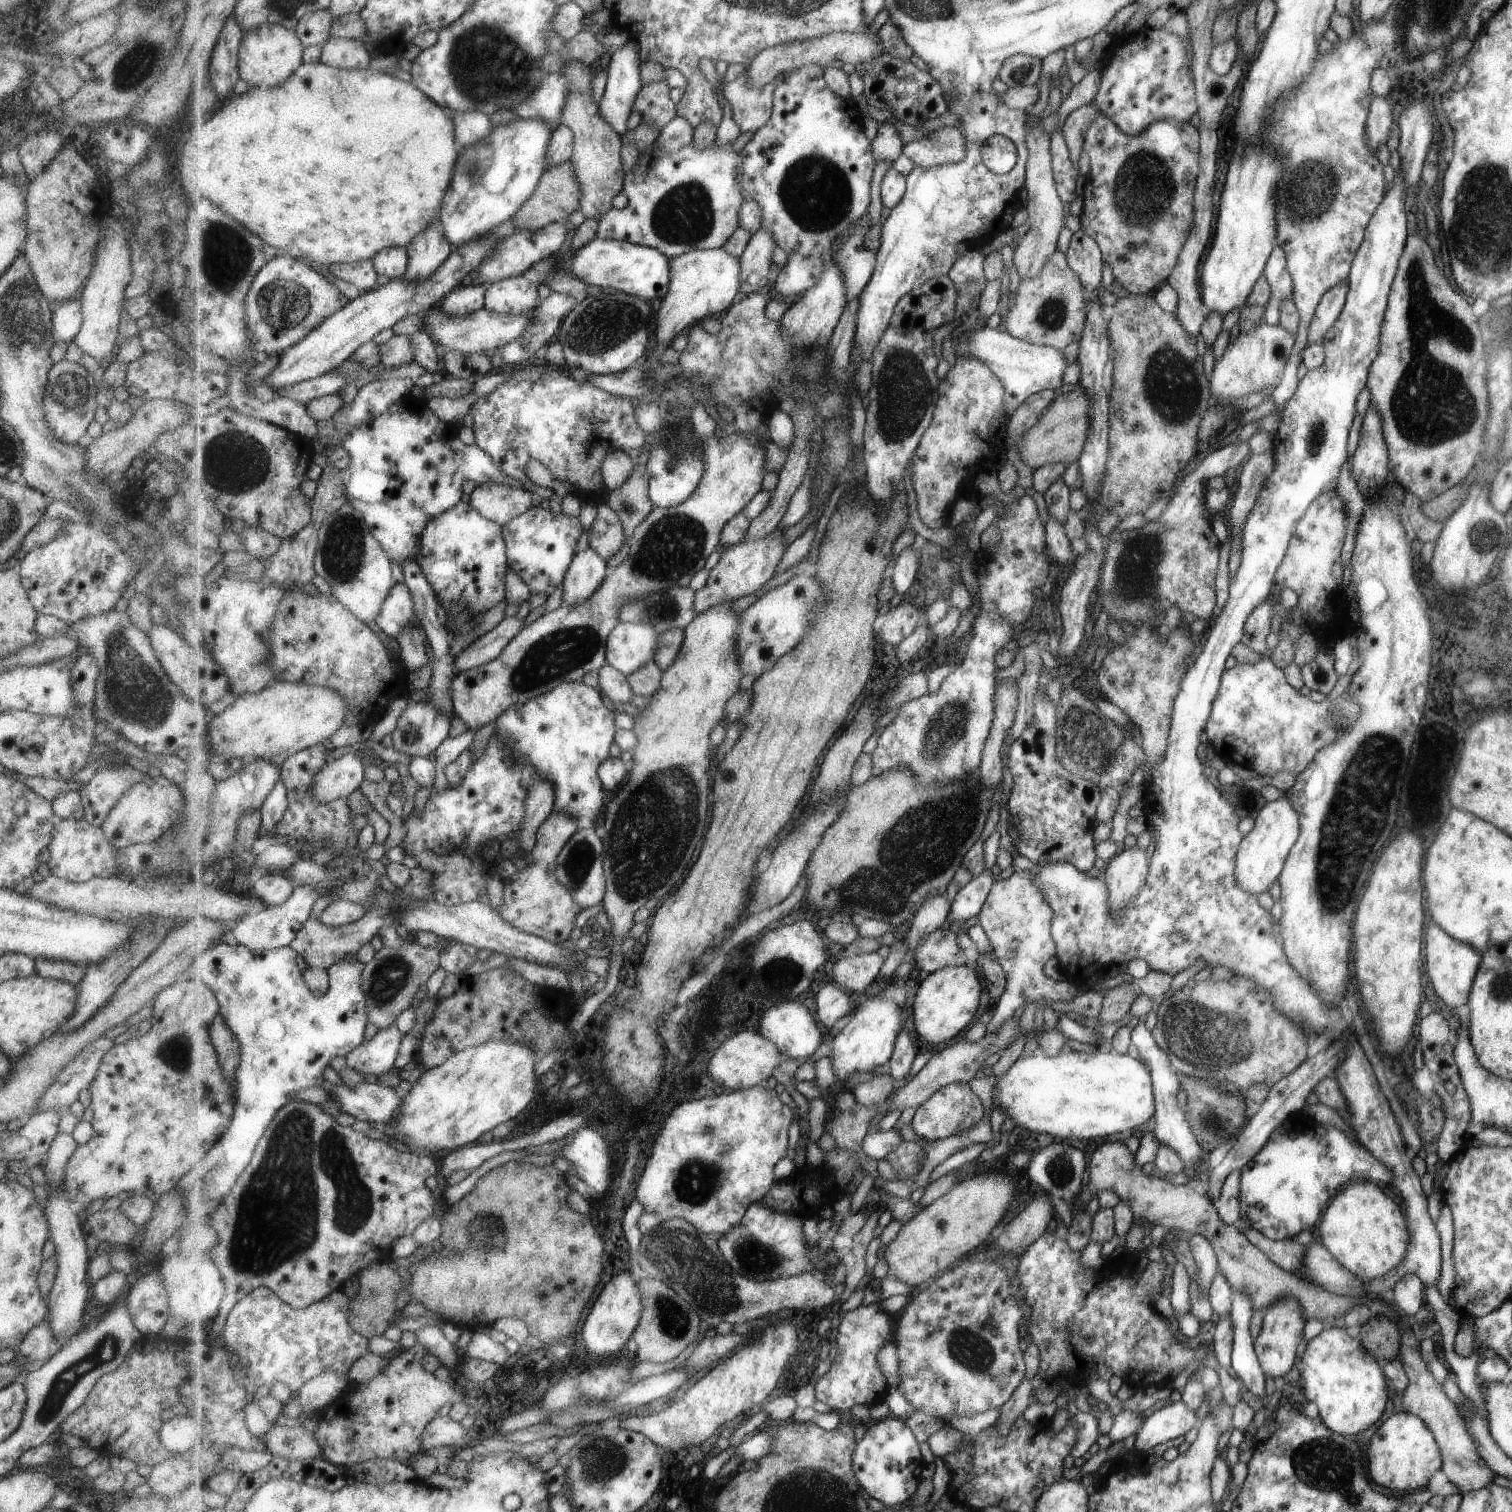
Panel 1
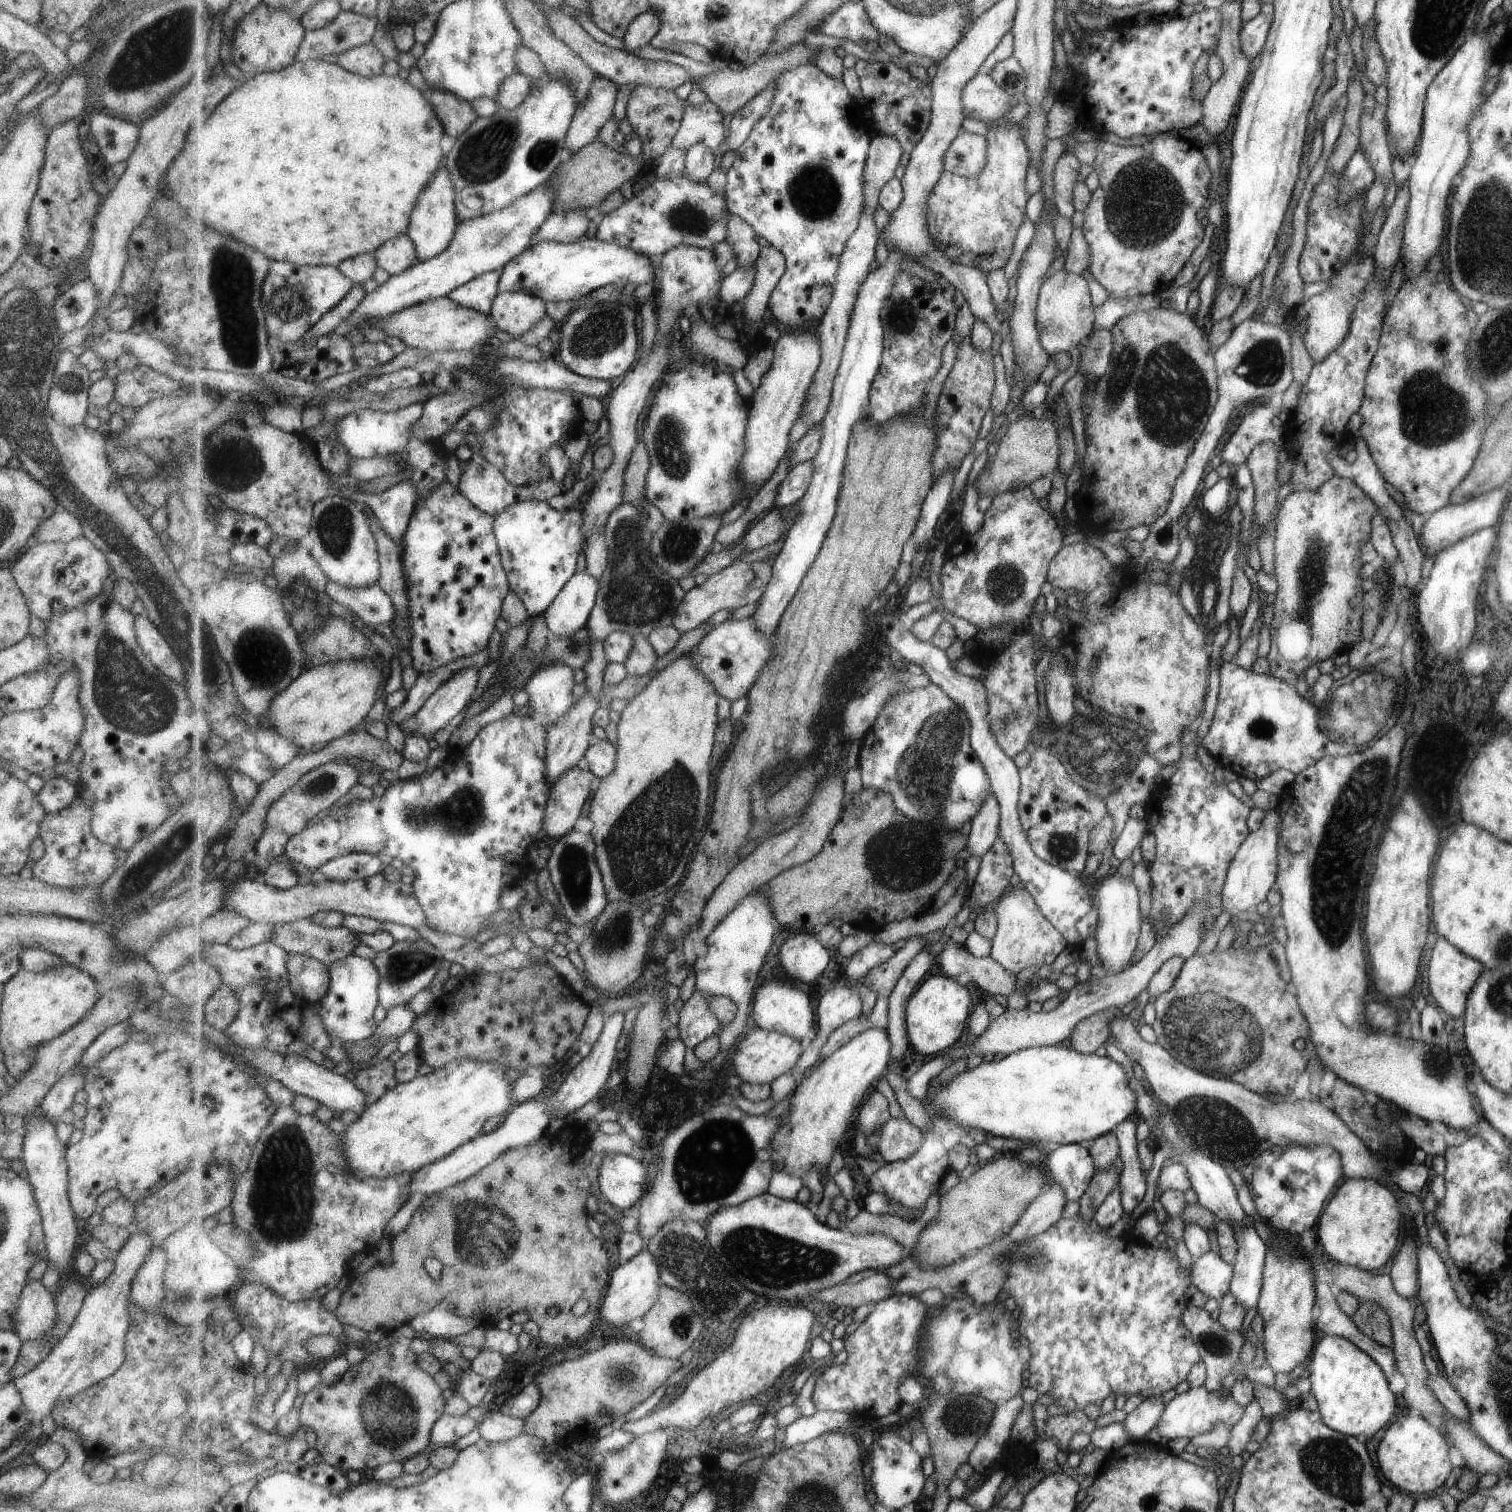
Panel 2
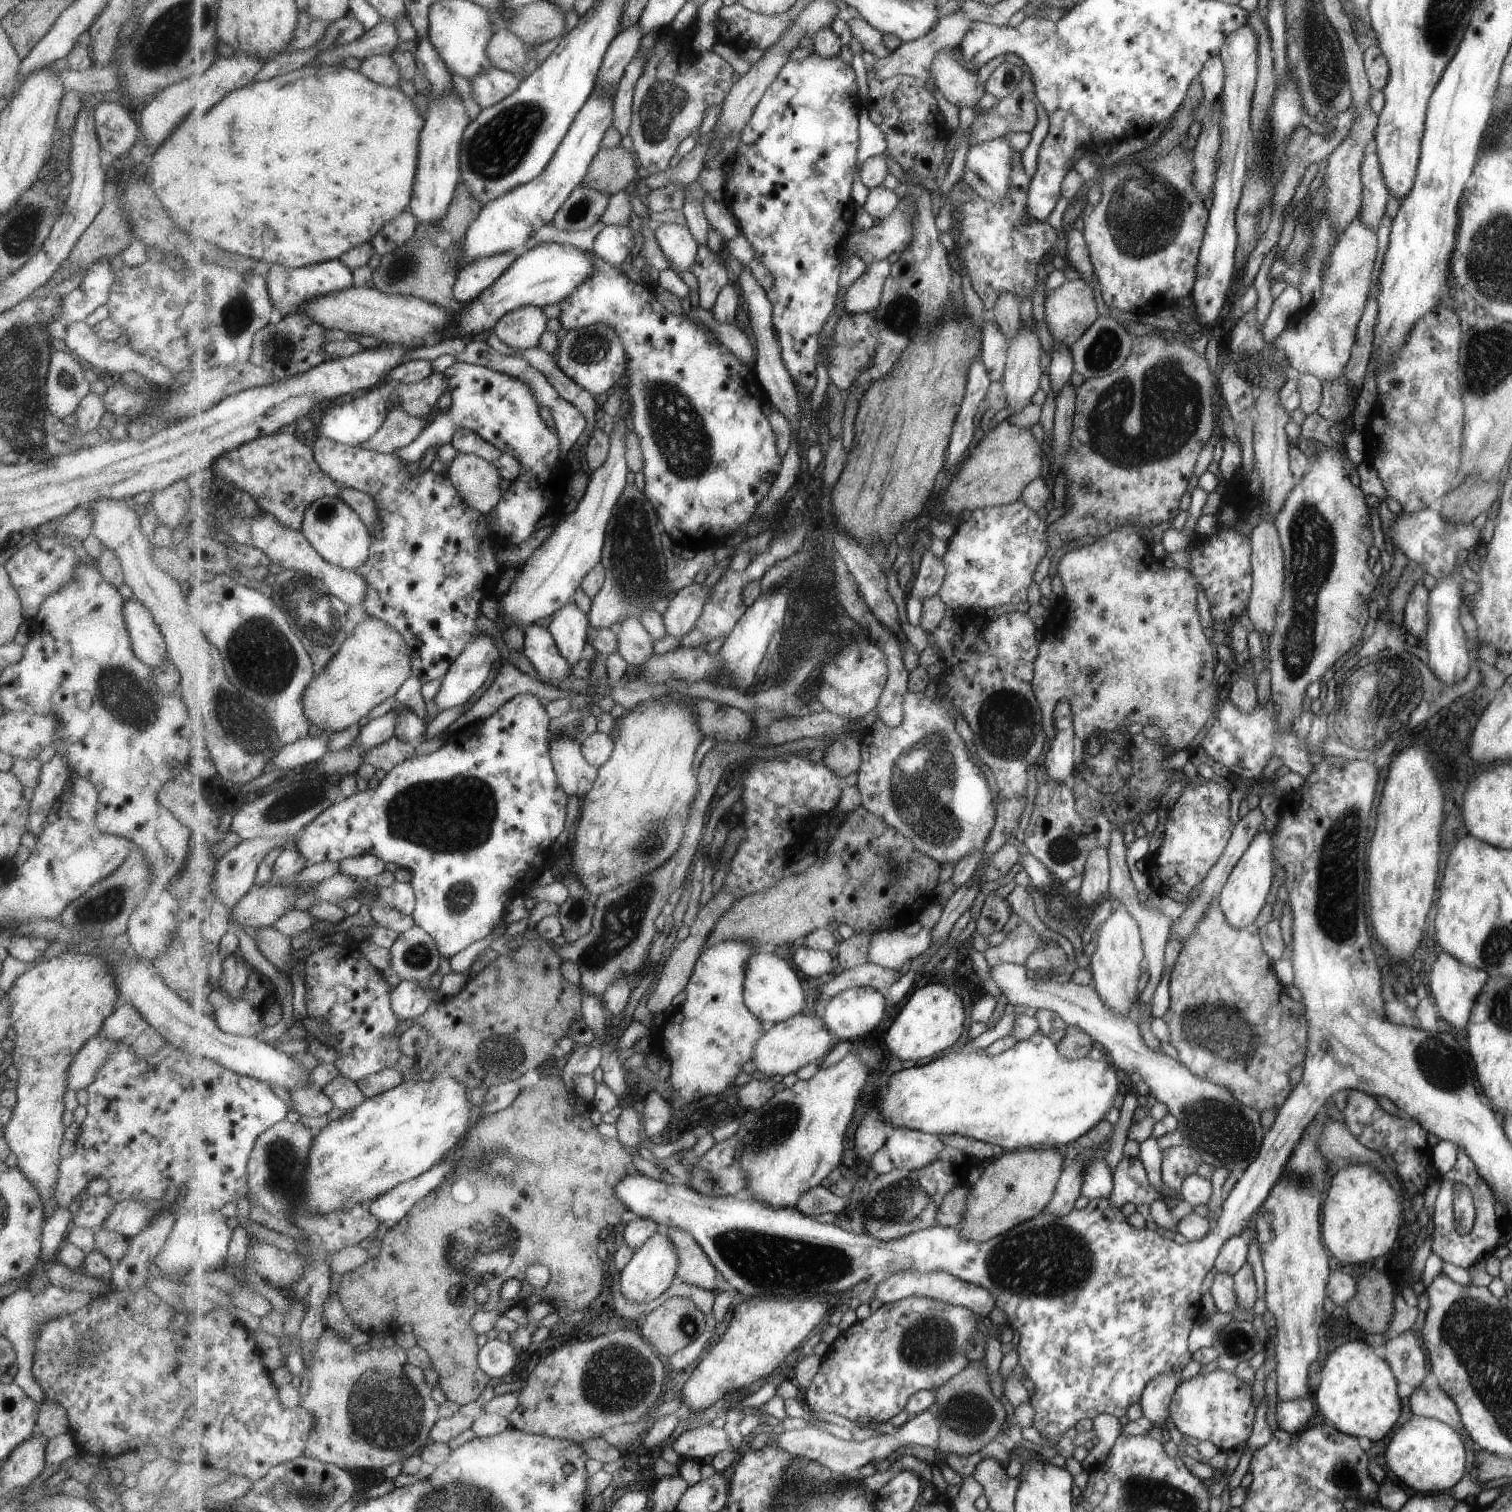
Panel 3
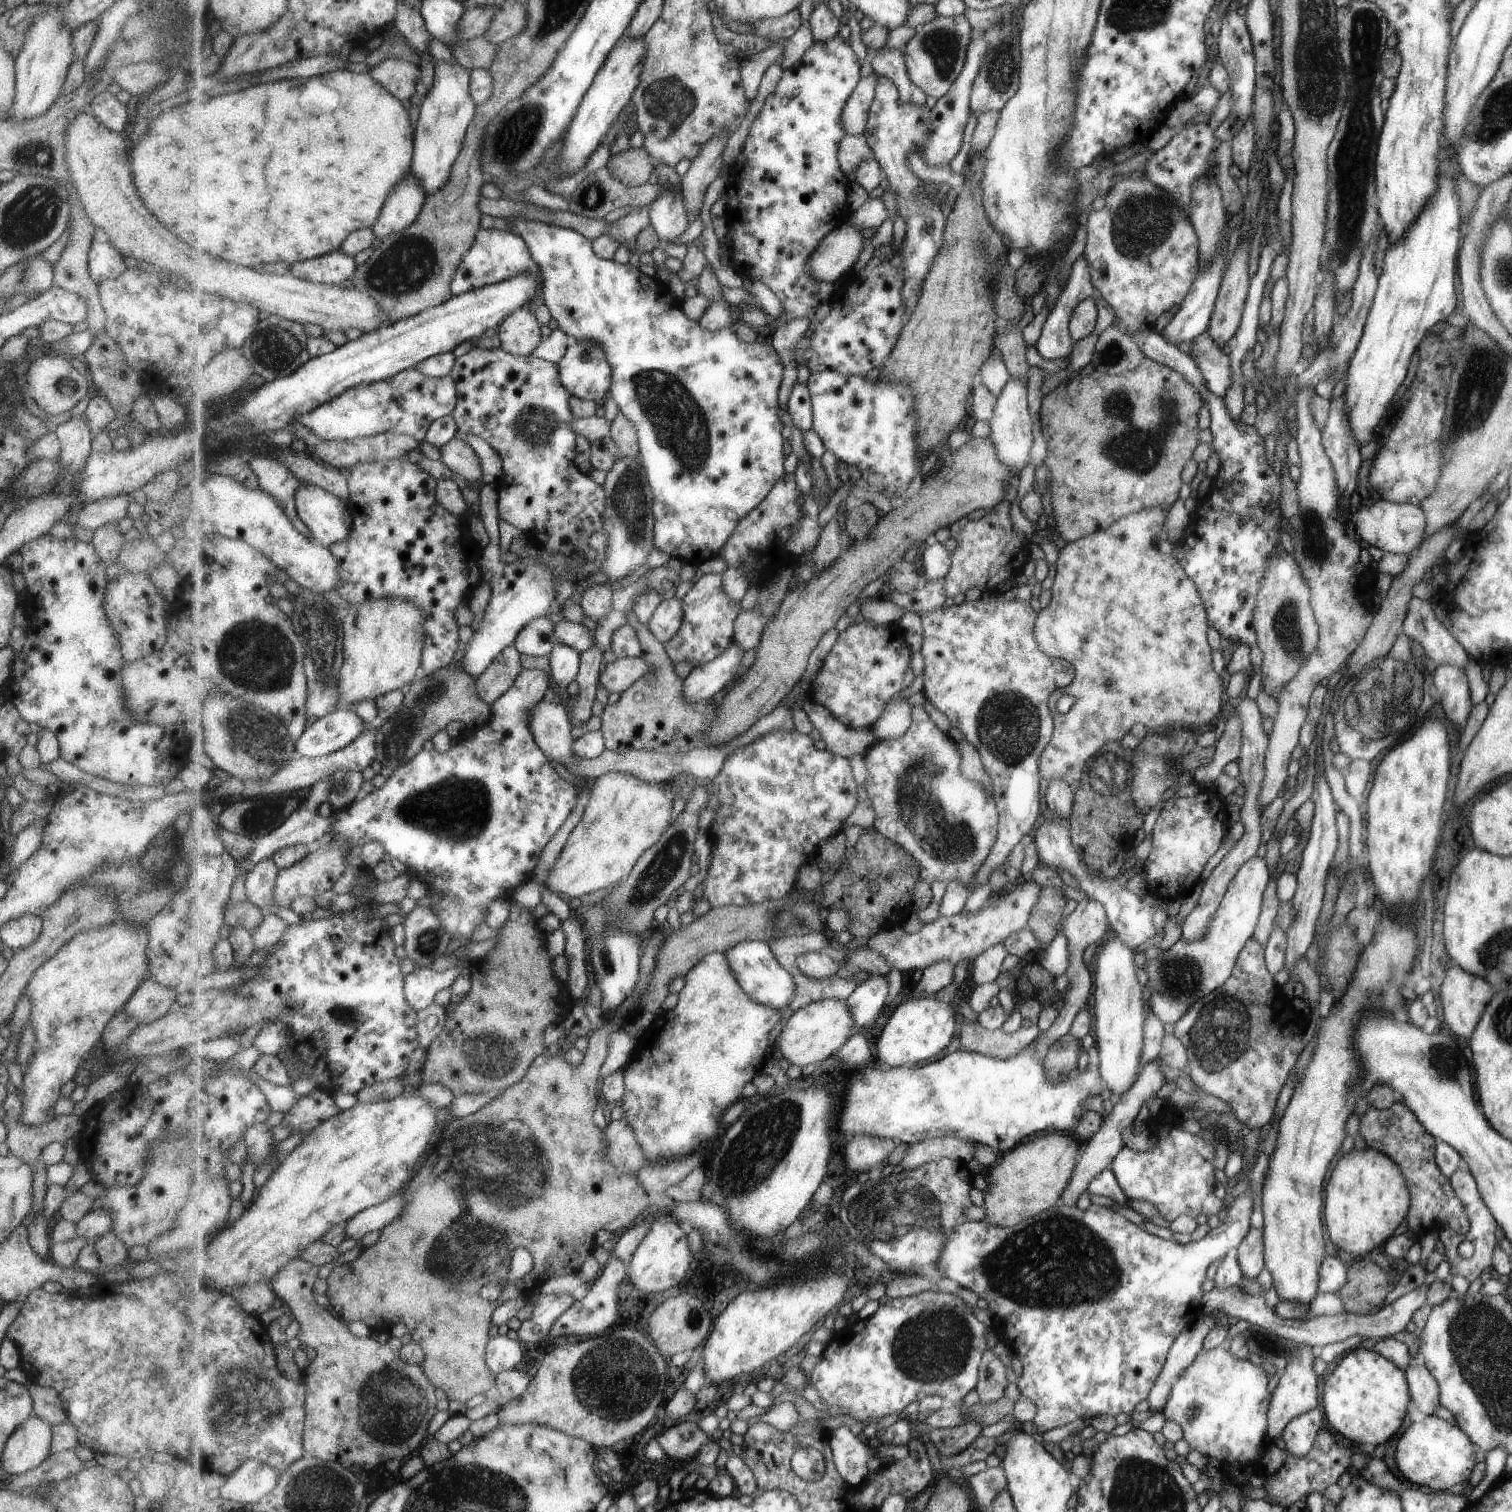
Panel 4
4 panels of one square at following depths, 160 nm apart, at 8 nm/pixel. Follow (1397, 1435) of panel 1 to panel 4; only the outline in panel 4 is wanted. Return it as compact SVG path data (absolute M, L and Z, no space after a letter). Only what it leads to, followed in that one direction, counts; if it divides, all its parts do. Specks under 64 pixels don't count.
M1425 1415L1423 1420L1411 1423L1396 1444L1394 1454L1396 1466L1409 1482L1429 1486L1439 1494L1449 1492L1451 1486L1469 1478L1475 1464L1473 1442L1457 1425L1439 1419L1434 1415Z

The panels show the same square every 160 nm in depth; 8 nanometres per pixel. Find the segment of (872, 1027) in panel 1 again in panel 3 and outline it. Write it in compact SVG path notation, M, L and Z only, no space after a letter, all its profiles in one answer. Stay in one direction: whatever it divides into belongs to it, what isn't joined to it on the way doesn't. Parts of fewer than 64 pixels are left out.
M850 1052L836 1064L831 1065L824 1070L817 1071L810 1079L798 1080L791 1088L786 1087L782 1091L775 1093L765 1104L763 1104L763 1106L746 1111L741 1118L742 1125L738 1128L736 1135L744 1145L744 1149L740 1154L740 1167L746 1174L747 1188L749 1188L749 1190L755 1190L755 1192L753 1192L753 1198L755 1198L755 1200L767 1202L769 1203L769 1206L772 1206L774 1209L795 1207L795 1204L799 1202L799 1199L802 1196L805 1196L812 1188L826 1183L827 1176L829 1176L835 1168L840 1168L839 1164L841 1164L843 1154L845 1154L845 1134L847 1134L847 1130L849 1130L849 1122L851 1122L851 1118L853 1118L853 1114L855 1114L857 1100L859 1100L861 1090L865 1088L867 1080L869 1080L869 1070L867 1070L865 1062L863 1062L855 1052Z

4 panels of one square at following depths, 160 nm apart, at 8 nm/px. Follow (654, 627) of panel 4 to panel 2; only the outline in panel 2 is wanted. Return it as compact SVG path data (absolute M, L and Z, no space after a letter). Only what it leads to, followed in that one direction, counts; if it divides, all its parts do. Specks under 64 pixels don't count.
M755 561L753 563L735 562L716 575L710 576L703 584L695 585L686 592L683 602L679 605L673 624L683 633L695 630L703 622L709 620L719 610L737 610L747 604L755 604L771 582L773 567L769 562Z

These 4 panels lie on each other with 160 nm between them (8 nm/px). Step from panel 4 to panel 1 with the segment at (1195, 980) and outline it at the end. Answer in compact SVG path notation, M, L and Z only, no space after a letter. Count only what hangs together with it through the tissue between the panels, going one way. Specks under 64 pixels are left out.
M1283 794L1273 802L1265 803L1253 818L1253 828L1247 831L1236 852L1236 880L1241 890L1259 895L1267 891L1280 874L1281 864L1300 834L1300 815Z

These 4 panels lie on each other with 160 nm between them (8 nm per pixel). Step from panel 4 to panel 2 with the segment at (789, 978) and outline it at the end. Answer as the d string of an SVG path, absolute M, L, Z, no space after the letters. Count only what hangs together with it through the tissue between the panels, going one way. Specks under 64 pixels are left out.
M761 980L754 992L752 1016L753 1022L761 1029L781 1031L782 1033L793 1035L796 1039L803 1040L805 1034L813 1026L815 1012L813 1012L809 996L805 992L793 988L791 984L782 981L771 980L771 982L763 982Z

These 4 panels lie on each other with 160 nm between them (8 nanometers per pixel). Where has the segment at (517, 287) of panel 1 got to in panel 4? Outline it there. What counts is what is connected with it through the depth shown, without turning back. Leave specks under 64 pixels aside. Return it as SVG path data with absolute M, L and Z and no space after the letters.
M519 309L499 328L501 347L516 355L531 355L541 344L541 324L531 310Z

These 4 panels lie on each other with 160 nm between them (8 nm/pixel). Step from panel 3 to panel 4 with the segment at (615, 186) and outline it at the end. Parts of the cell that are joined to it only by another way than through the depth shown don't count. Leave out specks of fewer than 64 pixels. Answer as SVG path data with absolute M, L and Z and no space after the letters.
M631 147L614 159L610 158L607 164L614 172L614 177L621 179L626 185L640 187L647 185L653 172L656 172L656 158L642 147Z

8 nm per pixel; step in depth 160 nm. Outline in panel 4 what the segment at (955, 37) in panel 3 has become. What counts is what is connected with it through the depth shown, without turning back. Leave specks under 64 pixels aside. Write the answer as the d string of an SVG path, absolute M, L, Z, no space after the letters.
M873 71L866 79L861 79L849 97L842 116L849 135L863 135L868 123L870 108L876 95L879 75Z

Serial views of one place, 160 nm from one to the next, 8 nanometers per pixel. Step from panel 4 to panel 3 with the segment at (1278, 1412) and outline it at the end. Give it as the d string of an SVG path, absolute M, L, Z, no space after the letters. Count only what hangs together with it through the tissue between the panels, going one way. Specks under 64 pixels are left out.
M1325 1108L1305 1127L1284 1169L1253 1217L1258 1248L1264 1270L1266 1309L1275 1318L1277 1334L1269 1345L1276 1361L1276 1400L1305 1399L1307 1366L1318 1356L1317 1330L1322 1326L1323 1296L1329 1270L1327 1252L1319 1242L1319 1206L1325 1176L1325 1157L1318 1149L1324 1119L1330 1118Z

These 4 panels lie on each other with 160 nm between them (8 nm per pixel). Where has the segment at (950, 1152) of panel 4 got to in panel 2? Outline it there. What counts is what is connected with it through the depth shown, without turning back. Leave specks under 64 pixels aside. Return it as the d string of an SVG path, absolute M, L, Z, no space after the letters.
M896 1118L882 1126L879 1152L886 1163L909 1158L923 1144L923 1132L907 1118Z

